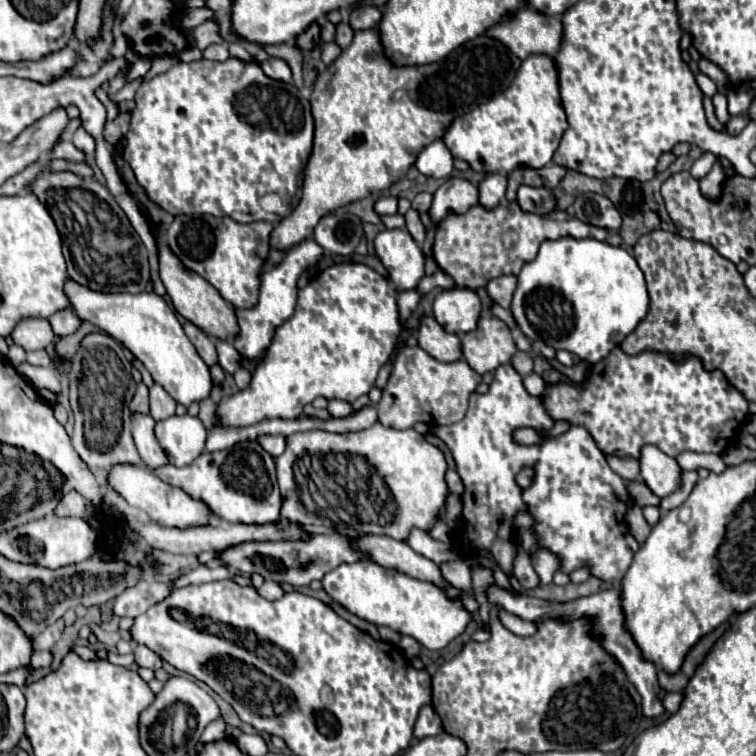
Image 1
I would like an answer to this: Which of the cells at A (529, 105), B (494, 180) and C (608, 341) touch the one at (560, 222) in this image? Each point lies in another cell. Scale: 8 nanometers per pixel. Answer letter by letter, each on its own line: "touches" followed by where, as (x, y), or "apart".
A: apart
B: touches (488, 208)
C: touches (565, 237)

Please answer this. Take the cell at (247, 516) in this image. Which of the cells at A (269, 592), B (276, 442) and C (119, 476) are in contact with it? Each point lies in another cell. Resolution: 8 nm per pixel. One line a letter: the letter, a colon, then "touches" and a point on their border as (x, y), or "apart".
A: apart
B: touches (265, 449)
C: touches (185, 492)

